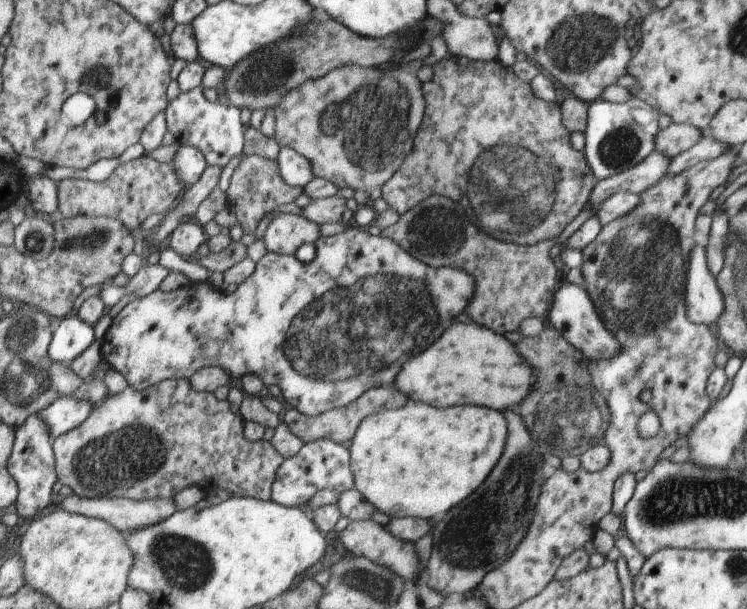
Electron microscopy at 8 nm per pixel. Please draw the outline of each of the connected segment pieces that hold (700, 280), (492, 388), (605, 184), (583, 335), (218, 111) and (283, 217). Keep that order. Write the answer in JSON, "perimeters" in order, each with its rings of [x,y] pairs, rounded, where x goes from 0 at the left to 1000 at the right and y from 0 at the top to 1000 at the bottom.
{"perimeters":[[[[929,402],[921,420],[916,496],[918,522],[929,532],[953,532],[969,512],[967,479],[948,443],[945,409],[937,402]]],[[[608,529],[586,562],[541,598],[527,631],[552,660],[560,657],[584,670],[640,663],[675,673],[683,663],[693,663],[715,627],[715,608],[701,591],[693,594],[683,562],[680,553],[667,552],[635,529]]],[[[876,248],[865,256],[857,269],[851,269],[849,276],[818,287],[817,292],[802,296],[795,304],[788,323],[790,335],[793,335],[793,348],[795,348],[794,355],[798,355],[801,338],[811,325],[817,325],[819,319],[825,319],[827,314],[853,320],[865,315],[867,309],[876,305],[876,300],[892,291],[897,263],[898,259],[892,259],[889,253]]],[[[751,460],[738,488],[736,512],[731,525],[738,539],[748,542],[750,548],[768,570],[780,578],[788,591],[817,591],[831,580],[827,555],[811,539],[809,525],[801,519],[794,491],[788,479],[775,468]]],[[[269,140],[252,151],[241,151],[236,163],[228,166],[220,182],[225,213],[241,238],[254,238],[268,246],[278,271],[299,276],[311,259],[324,255],[328,220],[324,213],[325,200],[320,179],[309,177],[301,169],[281,167],[272,149]]],[[[375,350],[361,365],[351,392],[359,412],[395,419],[404,401],[422,401],[428,389],[428,369],[406,353]]]]}

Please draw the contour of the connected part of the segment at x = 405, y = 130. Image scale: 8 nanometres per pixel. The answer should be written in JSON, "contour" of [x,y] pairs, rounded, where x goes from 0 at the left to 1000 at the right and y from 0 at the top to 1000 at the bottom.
{"contour":[[[466,105],[386,148],[365,182],[369,194],[367,228],[376,243],[391,243],[407,256],[418,273],[420,291],[442,296],[455,310],[495,315],[511,309],[552,250],[554,227],[568,194],[569,164],[557,118],[552,118],[549,108],[509,115],[501,108],[485,112],[479,105]]]}

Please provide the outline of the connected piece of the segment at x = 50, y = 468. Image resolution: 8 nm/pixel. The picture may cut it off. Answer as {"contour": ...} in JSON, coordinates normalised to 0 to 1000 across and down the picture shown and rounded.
{"contour":[[[51,678],[37,683],[29,700],[20,703],[19,732],[11,755],[11,778],[23,791],[25,805],[21,824],[23,846],[28,851],[54,847],[67,836],[75,814],[70,798],[76,790],[75,742],[71,739],[64,696]]]}

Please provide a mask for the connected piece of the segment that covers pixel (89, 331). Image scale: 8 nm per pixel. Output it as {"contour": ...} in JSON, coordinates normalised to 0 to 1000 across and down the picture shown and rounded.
{"contour":[[[102,519],[84,522],[68,553],[67,588],[94,599],[96,591],[107,585],[129,558],[124,537]]]}

